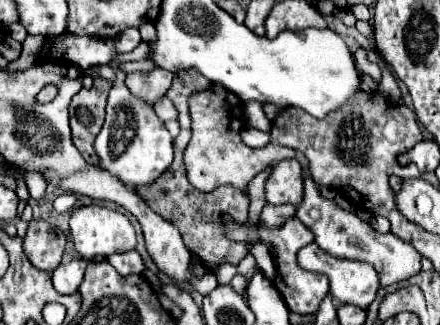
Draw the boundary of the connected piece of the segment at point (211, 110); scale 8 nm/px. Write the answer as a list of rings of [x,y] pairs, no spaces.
[[[211,86],[209,90],[191,96],[189,110],[191,110],[193,136],[185,148],[183,160],[189,182],[201,192],[213,192],[219,186],[235,186],[247,192],[247,184],[251,182],[253,176],[257,176],[267,166],[295,156],[295,150],[271,142],[265,148],[257,150],[245,146],[239,136],[241,128],[245,126],[241,102],[237,96],[233,96],[221,86]]]

